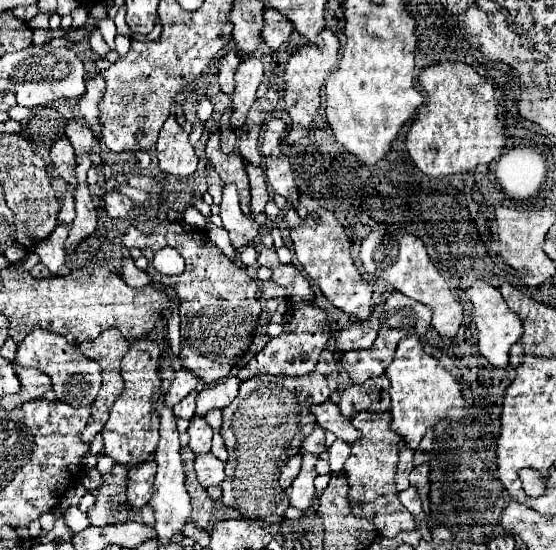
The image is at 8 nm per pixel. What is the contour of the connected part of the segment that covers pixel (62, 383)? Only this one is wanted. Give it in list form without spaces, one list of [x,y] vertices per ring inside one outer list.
[[[34,329],[32,333],[28,333],[28,337],[18,347],[16,363],[20,367],[34,367],[38,371],[44,371],[52,379],[52,389],[58,401],[68,403],[72,407],[92,405],[102,385],[102,369],[96,361],[84,357],[78,347],[68,345],[68,341],[56,337],[56,333],[48,333],[44,329]]]

